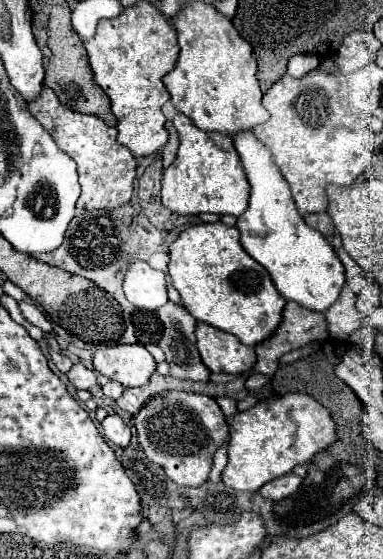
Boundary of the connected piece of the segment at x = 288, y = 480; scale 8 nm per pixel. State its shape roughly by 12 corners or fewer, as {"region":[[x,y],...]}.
{"region":[[285,474],[267,482],[259,492],[281,500],[301,484],[297,474]]}

